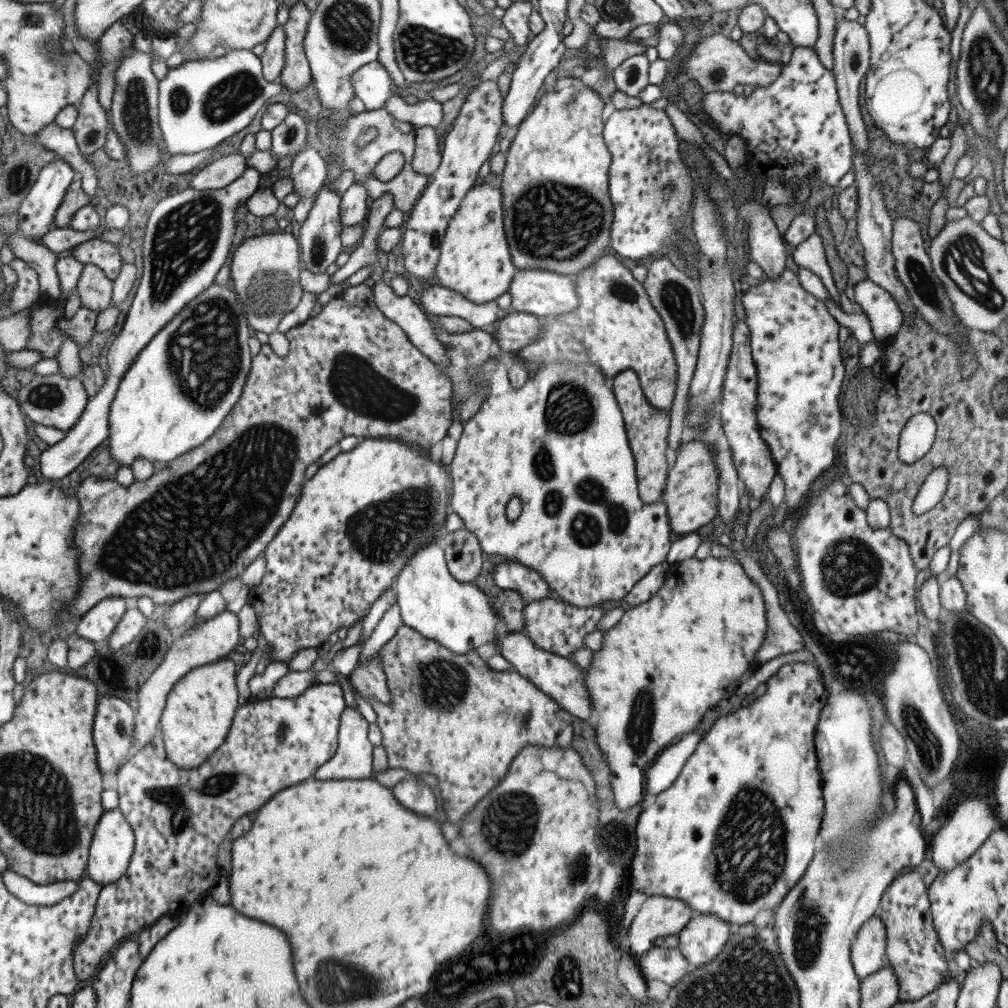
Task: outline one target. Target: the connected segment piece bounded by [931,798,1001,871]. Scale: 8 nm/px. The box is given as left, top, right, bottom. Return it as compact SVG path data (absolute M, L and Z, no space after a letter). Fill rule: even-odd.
M968 798L964 800L954 810L954 814L949 815L946 824L941 832L934 835L932 850L932 860L940 871L954 868L957 864L964 862L970 855L973 855L979 846L999 827L1000 822L996 812L980 798Z

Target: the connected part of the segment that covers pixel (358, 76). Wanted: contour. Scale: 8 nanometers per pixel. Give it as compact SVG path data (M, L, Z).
M376 59L362 66L350 76L350 85L354 85L354 93L362 100L365 110L384 109L384 104L392 98L394 81L388 69Z

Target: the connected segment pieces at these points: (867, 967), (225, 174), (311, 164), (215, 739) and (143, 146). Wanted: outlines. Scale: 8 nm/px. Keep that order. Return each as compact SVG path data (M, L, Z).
M877 915L860 925L850 951L855 973L860 979L878 972L885 966L885 962L888 962L888 957L885 957L886 944L888 944L886 936L884 923Z
M240 153L224 155L196 173L190 182L194 190L222 189L235 182L247 170L244 156Z
M319 148L305 149L293 158L289 177L293 183L293 190L300 196L294 208L294 218L300 224L308 218L316 192L323 186L326 176L327 163Z
M227 657L192 669L170 689L160 721L166 756L172 764L190 770L222 746L240 706L236 678L236 657Z
M135 49L115 70L115 89L109 120L126 149L131 172L150 170L162 160L165 144L159 127L158 82L152 73L151 53Z

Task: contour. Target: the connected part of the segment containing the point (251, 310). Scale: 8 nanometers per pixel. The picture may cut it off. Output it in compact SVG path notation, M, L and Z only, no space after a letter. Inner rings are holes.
M281 231L243 240L232 254L229 278L234 280L234 293L243 306L248 326L266 334L277 330L283 315L295 310L301 302L302 269L301 249L292 234Z

